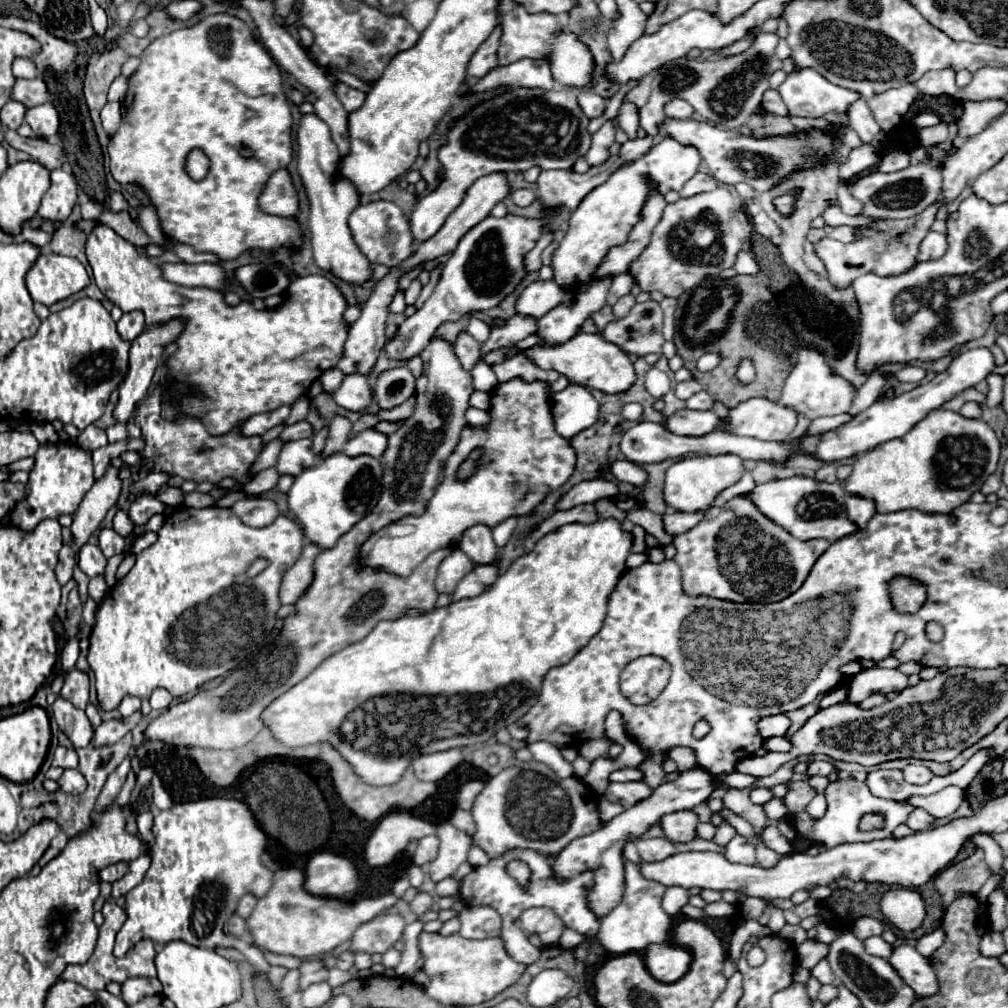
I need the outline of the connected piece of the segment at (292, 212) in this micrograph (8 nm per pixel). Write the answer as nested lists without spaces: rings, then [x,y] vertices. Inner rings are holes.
[[[285,168],[277,170],[271,176],[271,180],[267,182],[267,188],[263,190],[263,194],[259,198],[259,206],[267,214],[285,216],[285,218],[295,218],[297,216],[299,198],[297,198],[297,190],[293,186],[291,174]]]

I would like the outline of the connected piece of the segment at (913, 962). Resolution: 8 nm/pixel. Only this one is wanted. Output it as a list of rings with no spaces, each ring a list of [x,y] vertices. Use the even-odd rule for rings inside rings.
[[[897,946],[889,958],[889,964],[905,980],[905,984],[909,984],[915,990],[917,998],[927,998],[939,992],[939,980],[929,958],[921,956],[913,946]]]

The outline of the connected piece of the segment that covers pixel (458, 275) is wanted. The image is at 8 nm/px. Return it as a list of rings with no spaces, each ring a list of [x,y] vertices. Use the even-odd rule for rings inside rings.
[[[507,214],[503,218],[487,216],[483,222],[473,226],[449,256],[439,284],[429,300],[399,326],[397,336],[385,346],[387,356],[395,360],[417,356],[429,344],[433,332],[441,324],[455,322],[471,312],[495,308],[529,274],[525,268],[525,256],[547,230],[553,234],[557,232],[557,226],[549,216],[525,218],[517,214]]]

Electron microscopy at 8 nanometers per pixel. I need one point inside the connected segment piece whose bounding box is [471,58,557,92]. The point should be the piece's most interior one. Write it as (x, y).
(530, 73)

